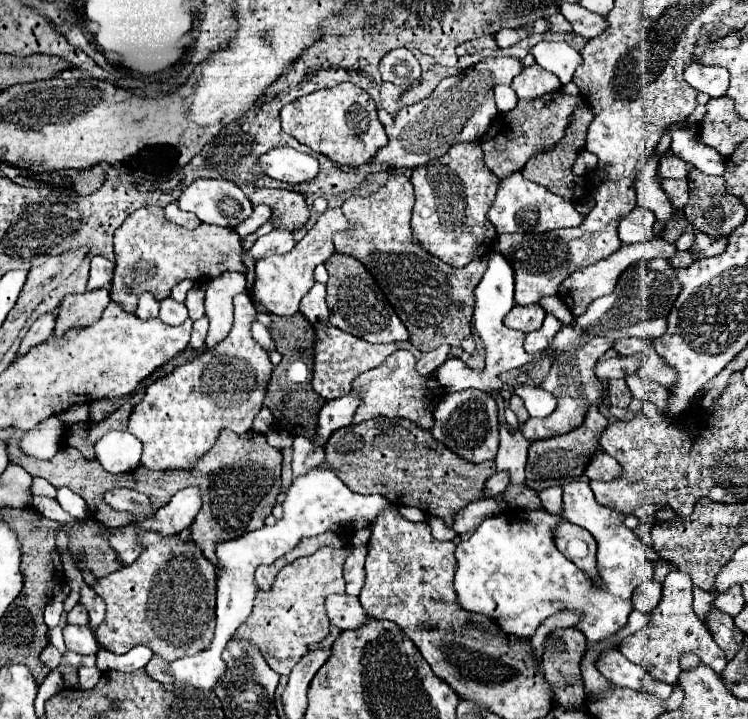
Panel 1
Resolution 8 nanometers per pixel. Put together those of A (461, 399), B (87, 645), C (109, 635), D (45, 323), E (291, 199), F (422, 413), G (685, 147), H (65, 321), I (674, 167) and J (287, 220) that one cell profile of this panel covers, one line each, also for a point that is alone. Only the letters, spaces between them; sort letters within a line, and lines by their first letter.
A
B
C
D
E J
F
G
H
I

